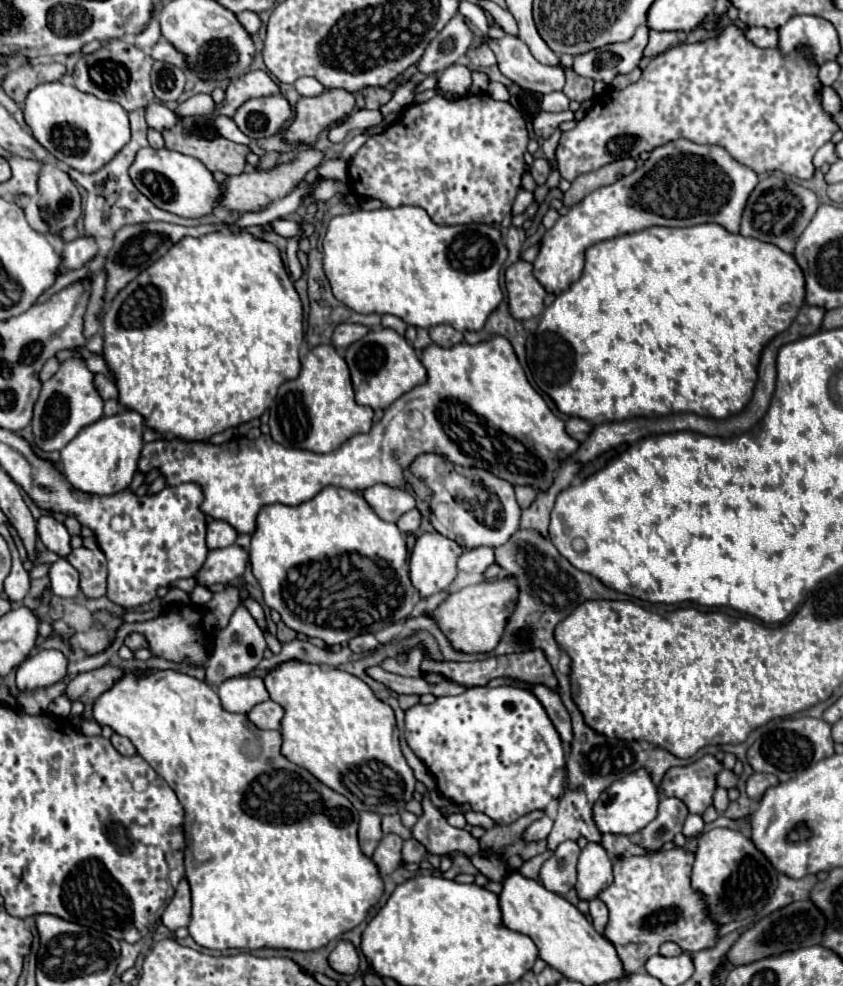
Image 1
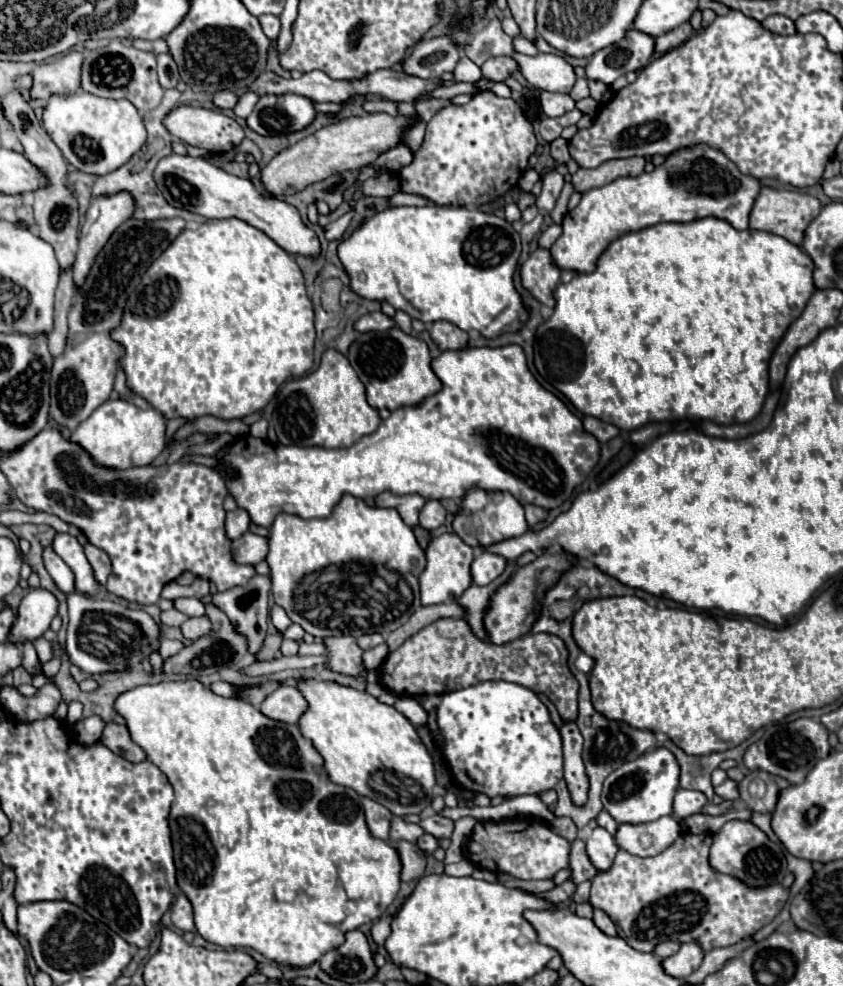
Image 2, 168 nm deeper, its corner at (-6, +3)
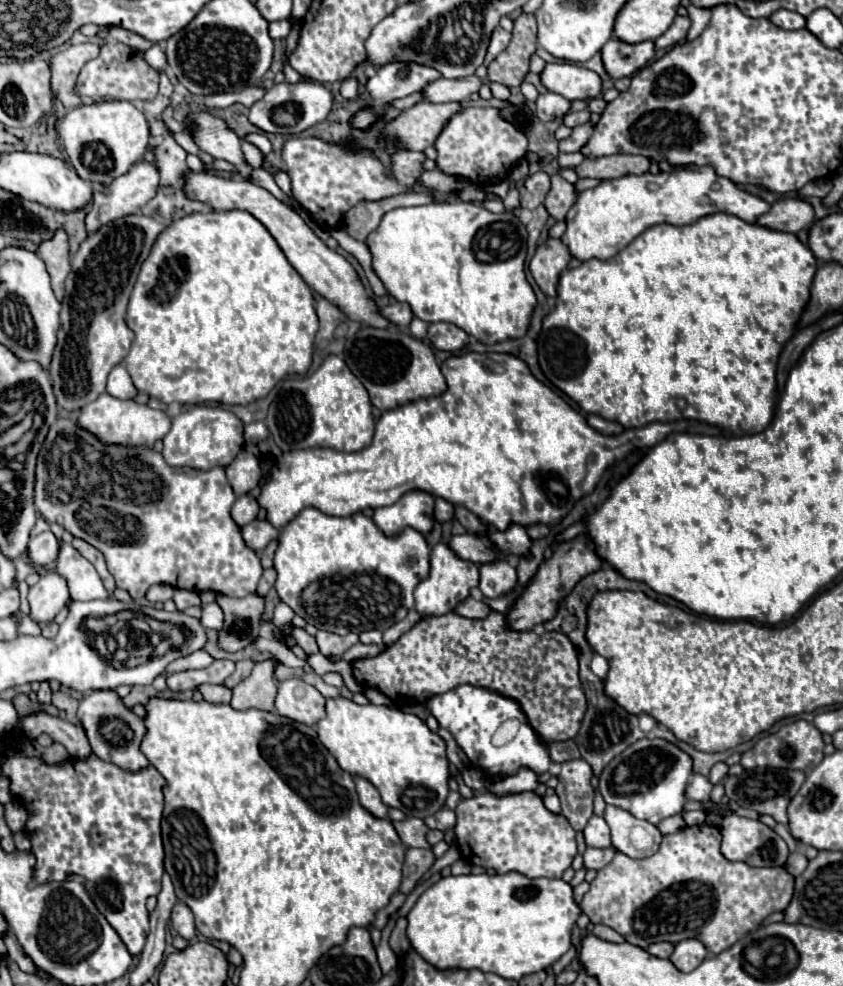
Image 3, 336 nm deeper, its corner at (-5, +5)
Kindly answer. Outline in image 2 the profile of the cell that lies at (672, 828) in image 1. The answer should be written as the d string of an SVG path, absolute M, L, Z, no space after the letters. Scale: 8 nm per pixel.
M678 789L674 797L674 817L676 819L686 819L694 813L700 813L700 809L708 803L708 797L700 791L690 791L690 789Z

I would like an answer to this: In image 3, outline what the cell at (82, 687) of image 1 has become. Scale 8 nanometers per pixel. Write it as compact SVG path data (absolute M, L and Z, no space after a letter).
M251 593L243 599L217 595L217 603L225 613L223 627L217 631L217 645L223 651L237 653L259 637L259 621L263 613L263 599Z

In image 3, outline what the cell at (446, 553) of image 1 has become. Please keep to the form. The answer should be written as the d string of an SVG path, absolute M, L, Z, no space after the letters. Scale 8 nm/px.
M437 543L431 551L431 571L415 589L415 609L427 615L441 615L453 611L465 597L469 597L469 589L479 583L479 569L473 561L465 561L457 557L457 553L447 543Z

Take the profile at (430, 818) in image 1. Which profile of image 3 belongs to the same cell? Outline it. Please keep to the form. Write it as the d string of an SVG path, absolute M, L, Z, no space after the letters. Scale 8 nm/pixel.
M443 807L443 809L439 809L435 815L427 817L427 819L425 819L425 823L427 823L427 827L429 827L429 829L447 831L447 829L453 829L453 827L455 827L455 813L453 813L451 809Z

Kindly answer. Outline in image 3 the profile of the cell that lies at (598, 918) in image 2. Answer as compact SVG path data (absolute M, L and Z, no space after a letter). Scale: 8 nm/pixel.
M595 925L595 927L593 927L593 935L597 935L599 939L605 939L605 941L613 941L613 943L625 941L623 935L619 935L617 931L613 931L613 929L607 927L607 925Z

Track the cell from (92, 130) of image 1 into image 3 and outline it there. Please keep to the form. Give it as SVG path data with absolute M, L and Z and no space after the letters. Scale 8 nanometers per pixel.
M103 99L91 105L79 105L65 117L57 119L55 129L77 175L103 185L109 185L131 165L141 161L149 145L149 123L143 111L139 111L131 101Z

